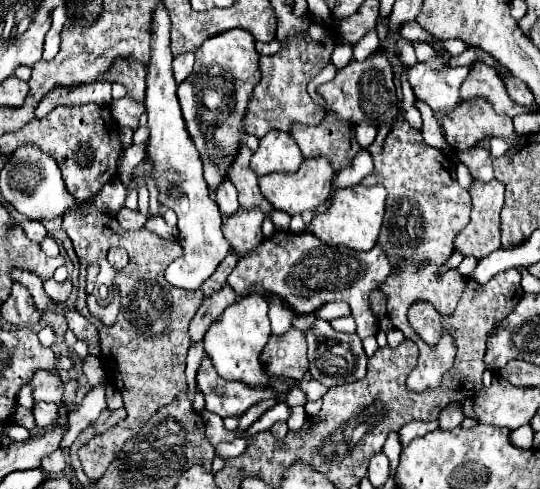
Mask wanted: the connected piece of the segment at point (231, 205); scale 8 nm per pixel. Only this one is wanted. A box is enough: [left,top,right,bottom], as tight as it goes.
[216,179,240,219]

